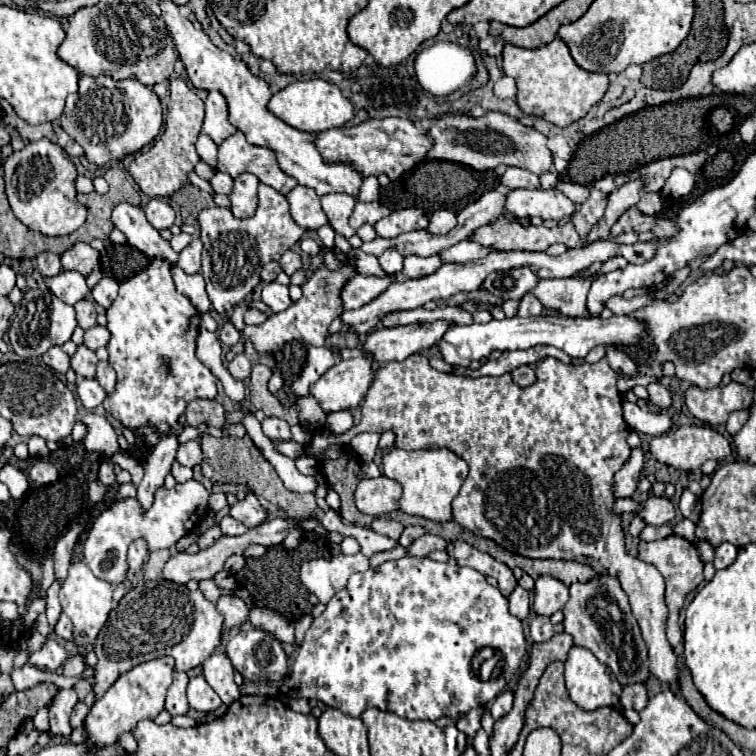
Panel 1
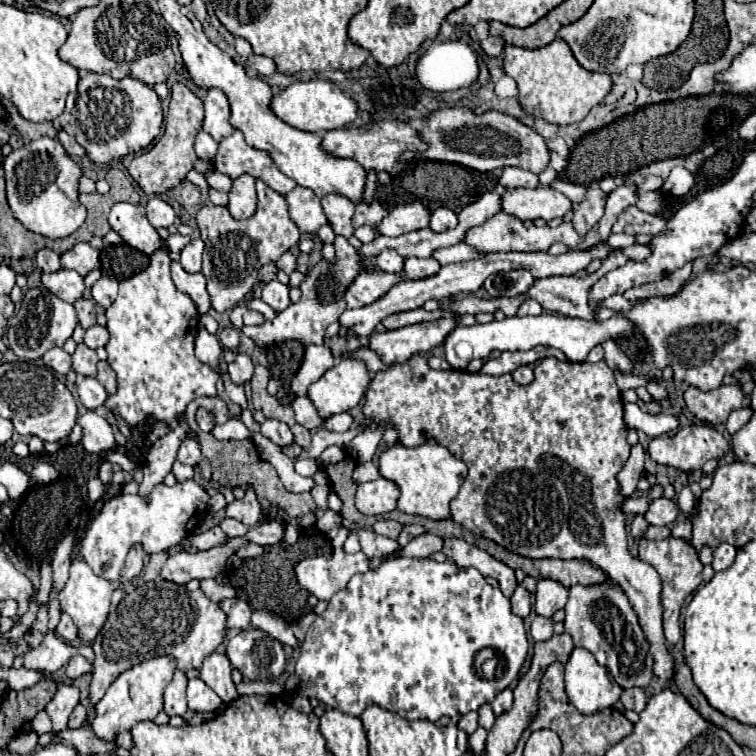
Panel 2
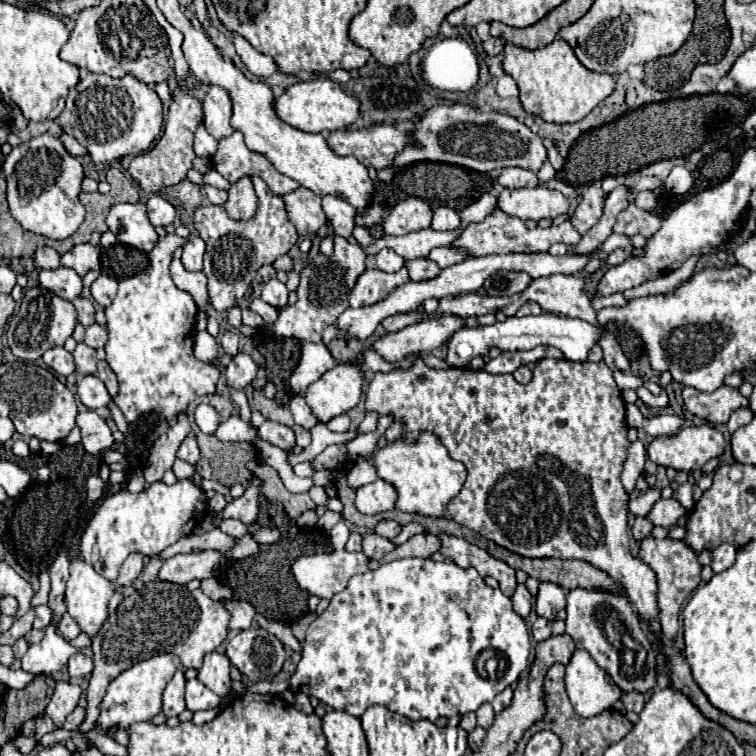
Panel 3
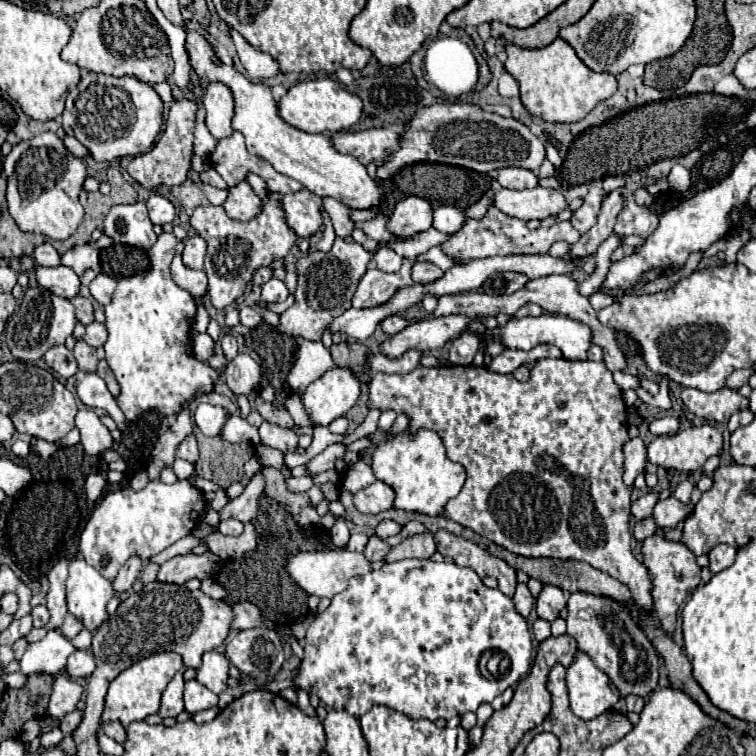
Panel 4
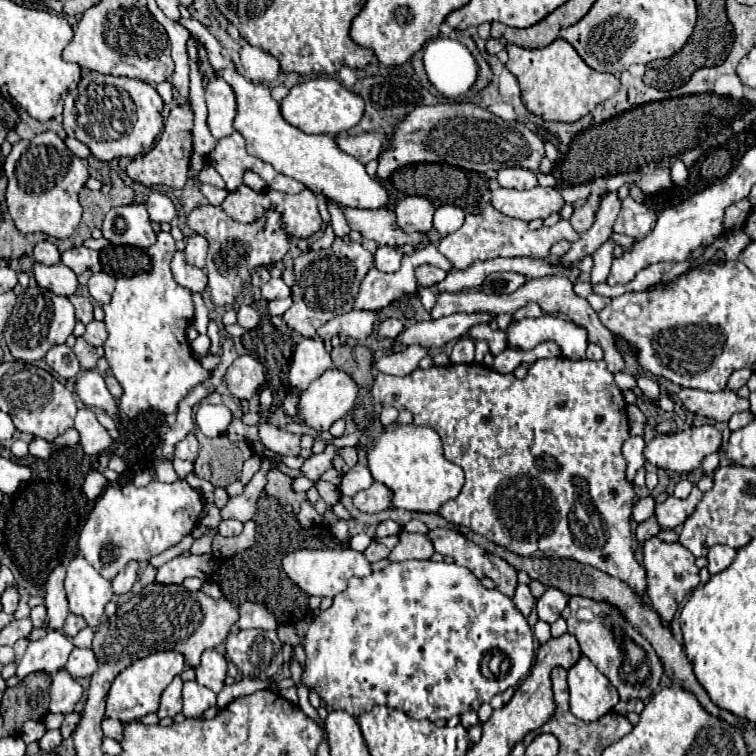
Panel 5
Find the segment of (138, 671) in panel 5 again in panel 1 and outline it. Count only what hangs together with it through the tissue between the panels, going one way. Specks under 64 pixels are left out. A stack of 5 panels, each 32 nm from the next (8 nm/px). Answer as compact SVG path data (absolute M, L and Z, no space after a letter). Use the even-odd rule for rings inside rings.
M170 656L156 658L150 662L142 662L134 666L132 670L124 672L110 688L108 692L94 702L90 708L84 726L88 730L88 742L86 744L100 744L100 746L112 746L120 738L122 732L134 730L134 726L140 720L154 720L162 710L164 710L164 694L166 688L172 682L174 674L174 660Z

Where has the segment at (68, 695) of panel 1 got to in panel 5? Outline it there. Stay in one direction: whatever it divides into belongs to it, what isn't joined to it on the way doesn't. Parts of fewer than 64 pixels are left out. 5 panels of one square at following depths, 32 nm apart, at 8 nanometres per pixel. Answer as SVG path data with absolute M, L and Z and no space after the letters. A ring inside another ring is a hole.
M64 668L50 676L50 712L72 712L74 704L82 698L82 686Z

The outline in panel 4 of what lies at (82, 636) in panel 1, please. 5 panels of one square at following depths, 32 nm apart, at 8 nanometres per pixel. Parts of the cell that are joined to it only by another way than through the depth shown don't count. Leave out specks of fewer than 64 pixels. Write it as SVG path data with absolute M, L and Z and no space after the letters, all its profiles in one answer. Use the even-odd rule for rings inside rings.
M80 554L70 560L66 580L68 612L94 632L106 618L106 604L114 596L112 582L100 576Z

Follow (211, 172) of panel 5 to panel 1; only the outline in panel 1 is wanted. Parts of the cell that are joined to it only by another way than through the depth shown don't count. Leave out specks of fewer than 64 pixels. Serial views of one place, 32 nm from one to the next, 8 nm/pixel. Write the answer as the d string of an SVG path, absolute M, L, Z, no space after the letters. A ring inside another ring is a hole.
M214 172L214 176L210 178L210 186L214 188L214 192L220 192L220 194L230 194L232 182L234 180L224 172Z

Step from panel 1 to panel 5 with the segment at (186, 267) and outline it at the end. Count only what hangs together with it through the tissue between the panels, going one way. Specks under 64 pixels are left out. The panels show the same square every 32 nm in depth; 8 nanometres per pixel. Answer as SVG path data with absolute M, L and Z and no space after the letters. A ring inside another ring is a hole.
M192 234L188 240L186 240L186 248L184 248L184 254L186 254L186 262L190 266L196 266L196 268L204 268L206 264L206 254L208 254L208 240L200 234Z

